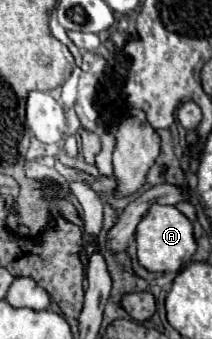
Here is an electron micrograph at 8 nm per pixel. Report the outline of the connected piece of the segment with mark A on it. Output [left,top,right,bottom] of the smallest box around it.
[136,205,196,273]

